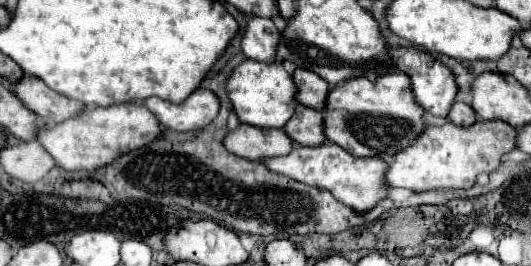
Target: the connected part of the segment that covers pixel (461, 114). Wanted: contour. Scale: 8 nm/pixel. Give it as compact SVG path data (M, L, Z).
M456 101L452 105L452 111L450 111L450 119L454 125L460 125L460 127L470 127L472 123L476 123L476 113L470 105L466 103L460 103Z

